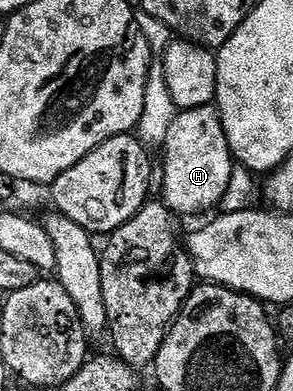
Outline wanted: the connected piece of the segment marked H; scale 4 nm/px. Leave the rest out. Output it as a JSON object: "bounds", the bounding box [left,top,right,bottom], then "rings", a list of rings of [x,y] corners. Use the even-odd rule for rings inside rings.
{"bounds":[162,105,236,216],"rings":[[[215,105],[177,111],[169,131],[166,132],[162,153],[162,200],[173,213],[180,216],[198,214],[219,205],[230,184],[236,162],[226,139],[225,128],[222,127],[220,111]]]}

